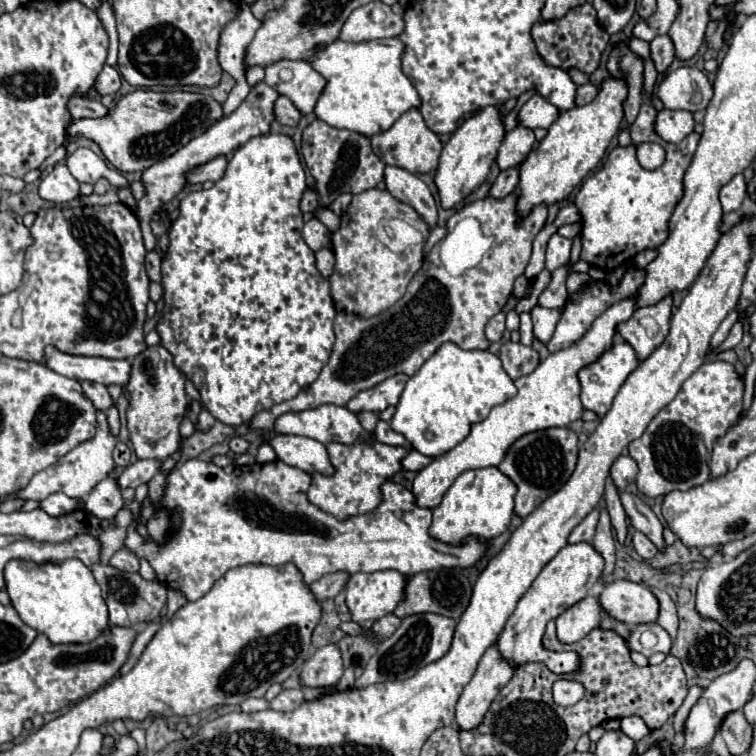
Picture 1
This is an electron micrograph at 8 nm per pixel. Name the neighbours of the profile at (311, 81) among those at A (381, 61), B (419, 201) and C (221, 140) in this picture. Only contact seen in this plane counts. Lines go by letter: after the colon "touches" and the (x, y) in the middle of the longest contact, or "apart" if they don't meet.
A: touches (324, 79)
B: apart
C: touches (272, 87)

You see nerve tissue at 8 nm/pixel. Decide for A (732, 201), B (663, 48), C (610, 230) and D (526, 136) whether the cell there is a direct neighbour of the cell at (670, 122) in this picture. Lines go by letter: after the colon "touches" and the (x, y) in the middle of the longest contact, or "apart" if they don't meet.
A: apart
B: apart
C: touches (663, 138)
D: apart

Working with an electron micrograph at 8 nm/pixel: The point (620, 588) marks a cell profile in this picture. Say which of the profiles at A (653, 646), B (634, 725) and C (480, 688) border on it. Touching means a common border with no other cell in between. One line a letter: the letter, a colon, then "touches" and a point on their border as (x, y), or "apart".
A: touches (643, 623)
B: apart
C: apart

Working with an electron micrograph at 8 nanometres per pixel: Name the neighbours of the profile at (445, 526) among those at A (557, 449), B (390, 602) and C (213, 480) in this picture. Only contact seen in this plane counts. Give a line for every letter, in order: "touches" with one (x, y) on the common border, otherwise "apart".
A: touches (515, 486)
B: apart
C: touches (451, 542)

